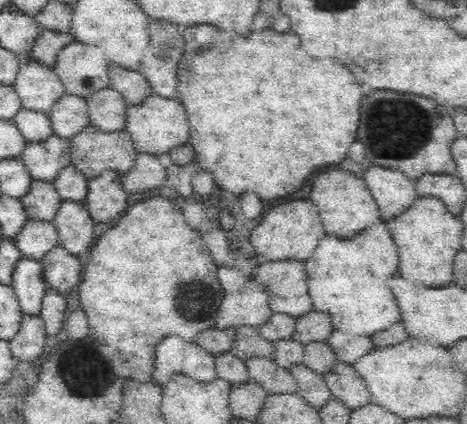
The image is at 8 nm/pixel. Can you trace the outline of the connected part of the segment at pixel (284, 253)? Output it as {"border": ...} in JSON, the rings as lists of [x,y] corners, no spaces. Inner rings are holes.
{"border":[[[295,199],[287,201],[283,205],[273,207],[267,215],[261,214],[261,223],[253,227],[251,231],[251,245],[259,255],[265,255],[265,259],[305,259],[309,257],[309,251],[317,247],[317,239],[321,239],[321,223],[317,217],[317,207],[311,201]]]}

